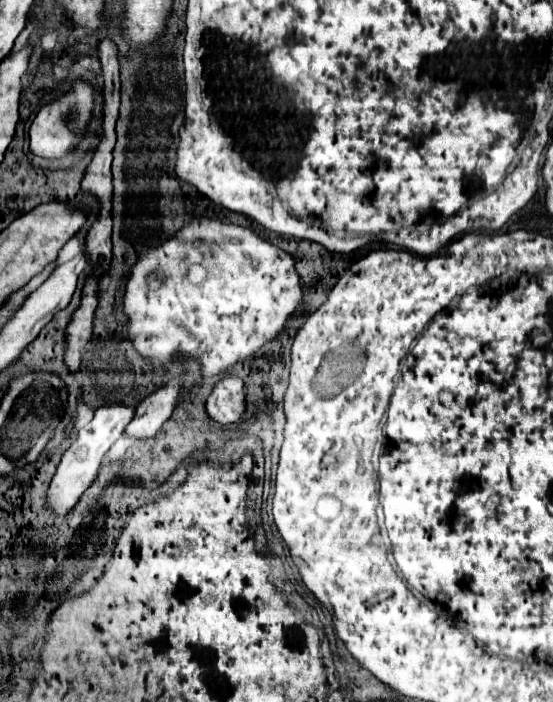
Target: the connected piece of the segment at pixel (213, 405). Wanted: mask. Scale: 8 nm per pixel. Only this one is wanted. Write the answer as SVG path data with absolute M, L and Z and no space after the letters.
M232 374L216 382L206 400L206 410L210 418L220 424L238 422L246 404L242 388L244 388L244 382Z

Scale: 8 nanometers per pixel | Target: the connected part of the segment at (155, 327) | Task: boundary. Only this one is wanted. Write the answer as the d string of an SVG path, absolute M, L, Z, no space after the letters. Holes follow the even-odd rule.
M198 218L184 226L176 238L138 258L126 284L124 312L130 318L130 338L144 358L166 362L178 354L192 354L202 362L206 374L218 374L238 360L252 356L260 346L272 340L284 328L286 318L296 310L300 300L300 278L290 254L260 240L248 228L224 220ZM194 264L206 268L204 278L190 278L190 268Z

